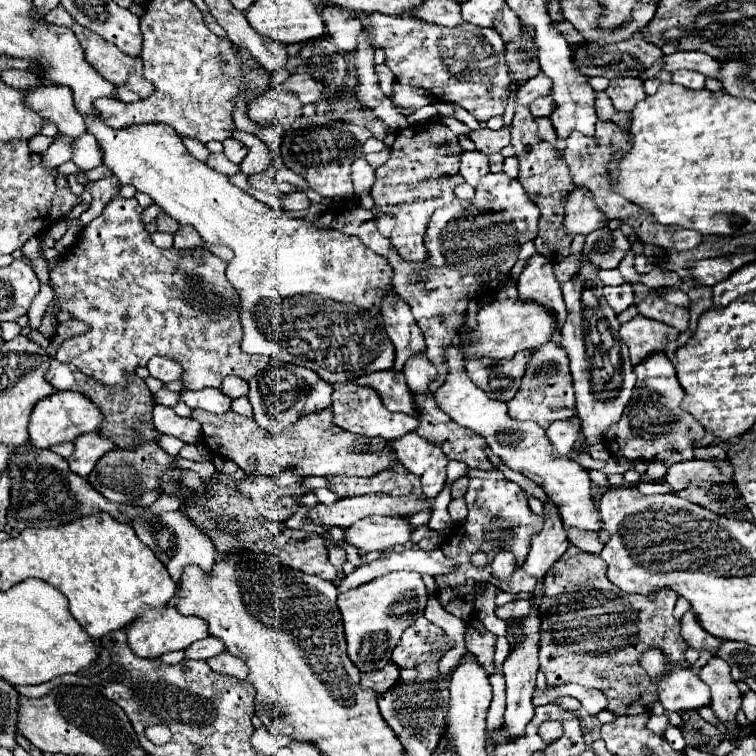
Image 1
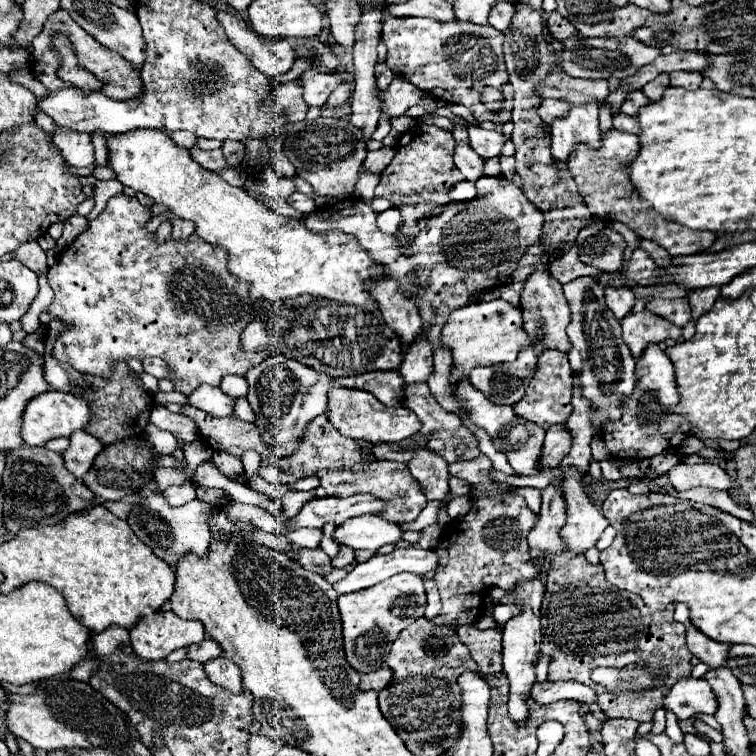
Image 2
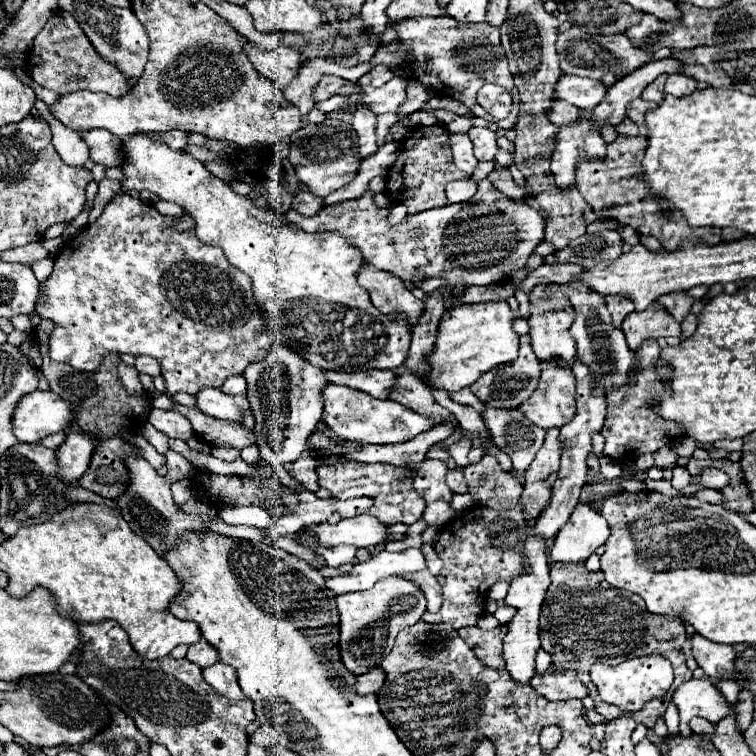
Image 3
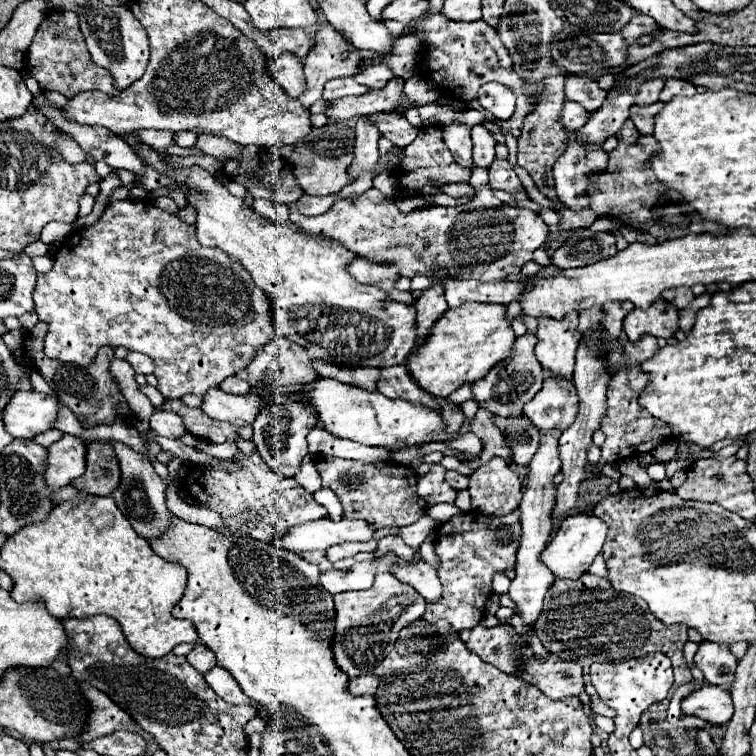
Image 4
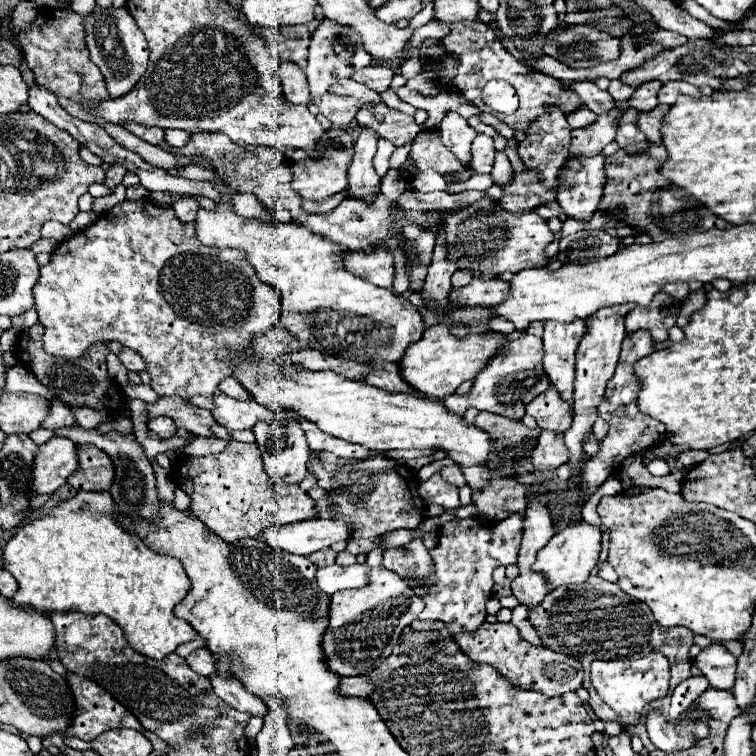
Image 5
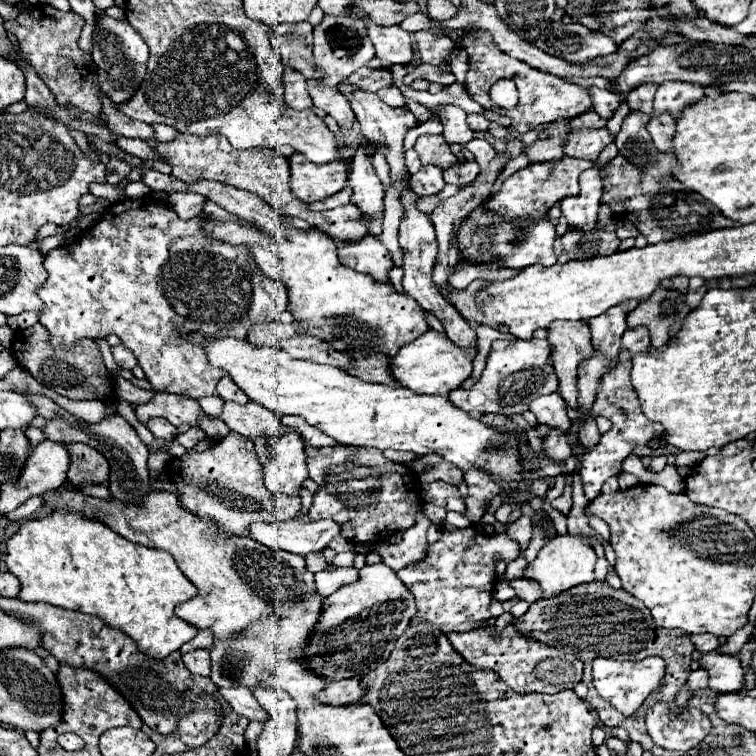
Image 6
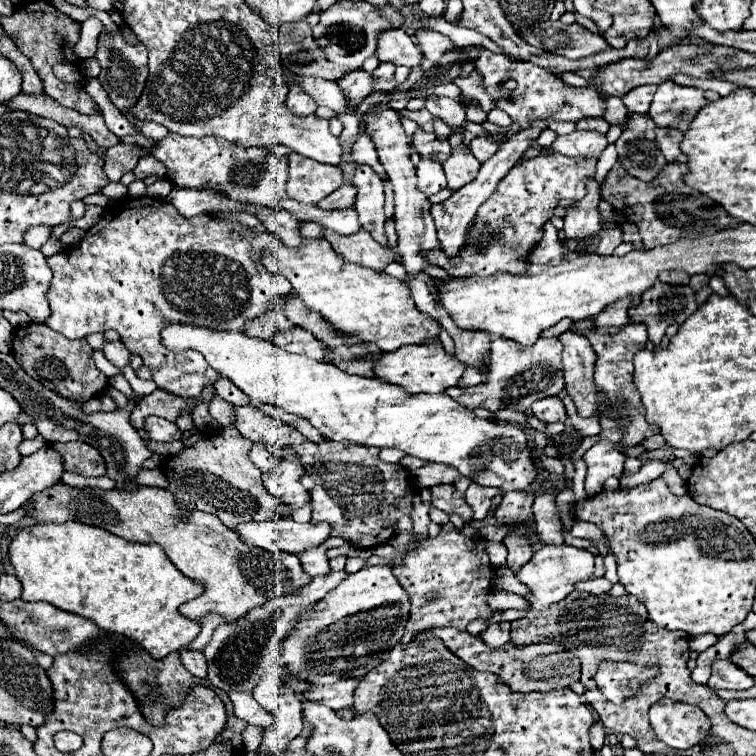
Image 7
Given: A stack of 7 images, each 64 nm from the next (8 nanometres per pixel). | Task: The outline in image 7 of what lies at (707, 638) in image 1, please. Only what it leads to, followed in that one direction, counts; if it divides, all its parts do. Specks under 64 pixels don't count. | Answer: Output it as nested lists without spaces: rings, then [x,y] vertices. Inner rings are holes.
[[[716,660],[712,666],[712,676],[708,682],[710,688],[726,688],[726,690],[742,690],[752,686],[752,678],[746,676],[742,668],[732,664],[730,660]]]

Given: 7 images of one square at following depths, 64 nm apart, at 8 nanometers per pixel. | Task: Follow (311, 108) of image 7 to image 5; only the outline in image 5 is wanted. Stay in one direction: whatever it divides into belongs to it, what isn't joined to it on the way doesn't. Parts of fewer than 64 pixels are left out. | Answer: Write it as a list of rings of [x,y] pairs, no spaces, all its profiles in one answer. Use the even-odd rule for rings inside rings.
[[[280,62],[280,78],[284,86],[284,98],[290,104],[302,104],[302,106],[310,104],[308,80],[300,66],[292,62]]]

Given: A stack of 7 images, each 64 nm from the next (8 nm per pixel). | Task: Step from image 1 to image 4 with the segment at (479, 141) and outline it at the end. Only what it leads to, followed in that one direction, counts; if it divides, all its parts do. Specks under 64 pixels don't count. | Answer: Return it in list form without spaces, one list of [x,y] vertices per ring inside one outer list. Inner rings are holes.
[[[484,126],[472,128],[472,142],[474,142],[474,166],[478,168],[490,168],[496,154],[494,154],[494,138]]]

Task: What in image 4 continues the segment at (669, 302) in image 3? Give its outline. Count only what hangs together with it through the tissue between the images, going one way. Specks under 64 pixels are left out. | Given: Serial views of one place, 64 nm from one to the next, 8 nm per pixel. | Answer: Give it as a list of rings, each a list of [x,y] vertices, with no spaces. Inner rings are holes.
[[[672,288],[672,290],[664,292],[664,300],[674,304],[678,310],[682,310],[684,306],[688,306],[694,300],[694,294],[690,288]]]

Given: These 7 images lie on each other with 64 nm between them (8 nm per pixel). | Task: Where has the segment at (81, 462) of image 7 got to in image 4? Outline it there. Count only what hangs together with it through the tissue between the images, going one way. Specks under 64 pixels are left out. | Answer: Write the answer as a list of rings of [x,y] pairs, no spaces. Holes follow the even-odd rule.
[[[88,442],[86,472],[72,480],[72,486],[94,496],[110,496],[120,482],[120,468],[114,450],[106,442]]]

